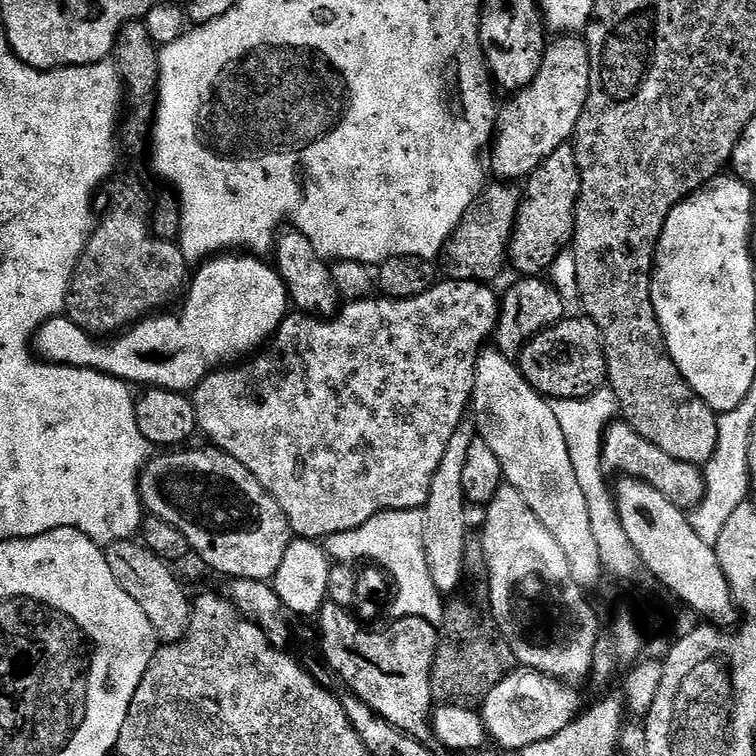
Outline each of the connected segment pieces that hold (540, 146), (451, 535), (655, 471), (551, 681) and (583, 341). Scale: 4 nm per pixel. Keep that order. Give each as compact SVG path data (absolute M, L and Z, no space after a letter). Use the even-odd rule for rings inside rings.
M560 34L555 37L556 41L549 43L544 49L544 67L536 76L535 80L528 81L519 89L520 92L513 100L503 101L502 107L496 114L496 130L490 141L490 153L492 152L492 164L490 160L490 168L497 172L499 179L504 182L523 182L532 175L534 170L538 170L538 166L542 166L542 162L546 162L546 158L550 158L550 154L554 154L554 150L558 150L558 146L569 143L575 137L576 127L578 126L578 118L582 118L584 108L588 104L588 94L592 90L594 83L594 61L588 52L588 42L583 35L580 34Z
M465 422L454 430L454 438L450 438L450 446L446 446L446 454L442 454L442 462L438 462L438 470L430 482L428 503L424 505L424 549L430 566L430 578L434 578L436 589L442 594L456 594L460 583L466 580L463 554L469 547L468 516L464 513L466 501L462 490L462 466L466 466L466 453L470 450L470 442L478 438L475 423Z
M625 422L608 425L608 429L604 431L604 443L600 445L600 459L609 473L620 472L616 474L642 480L645 484L654 486L654 490L666 494L670 502L685 510L691 510L700 503L705 491L705 473L697 465L672 458Z
M517 667L502 682L498 682L498 686L494 686L494 690L490 690L484 699L484 728L491 743L501 744L509 748L512 754L518 754L526 746L534 746L534 742L554 738L554 734L566 730L566 726L581 711L580 696L575 690L571 683L561 682L546 673L530 667Z
M577 314L573 320L571 318L559 320L557 324L552 324L534 338L530 338L528 345L520 351L518 367L526 382L552 402L584 400L598 391L599 388L605 387L608 378L608 363L604 357L604 341L600 338L598 326L594 326L592 320L580 314Z

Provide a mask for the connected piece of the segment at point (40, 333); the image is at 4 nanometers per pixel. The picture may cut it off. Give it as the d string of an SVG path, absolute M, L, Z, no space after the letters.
M221 254L203 261L187 285L183 297L184 308L177 312L153 314L111 338L97 338L85 328L78 327L67 315L56 316L37 330L34 337L35 355L49 364L93 368L132 386L144 384L153 388L169 388L172 392L191 393L211 372L255 353L261 345L271 341L284 317L289 315L290 301L284 279L271 263L263 264L260 260L263 259L252 254Z

